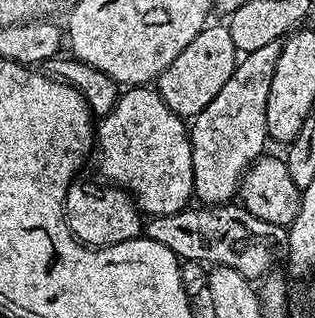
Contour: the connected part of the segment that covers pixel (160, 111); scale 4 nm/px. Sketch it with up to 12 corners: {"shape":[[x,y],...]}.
{"shape":[[152,86],[95,127],[102,180],[146,216],[193,198],[186,120]]}

